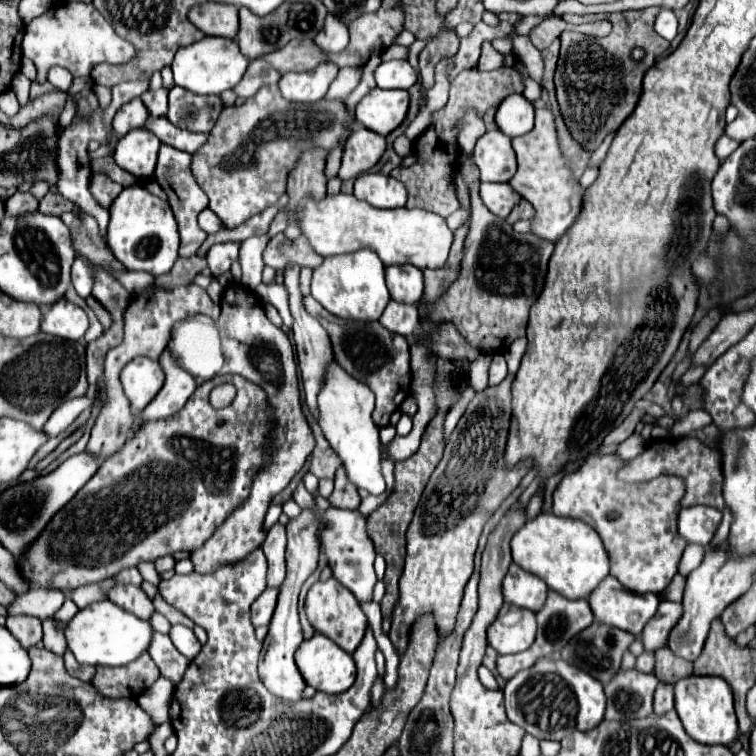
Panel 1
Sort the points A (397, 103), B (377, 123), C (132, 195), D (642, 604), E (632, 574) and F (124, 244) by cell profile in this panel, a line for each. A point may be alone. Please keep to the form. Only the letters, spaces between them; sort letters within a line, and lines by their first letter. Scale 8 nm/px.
A B
C F
D
E

